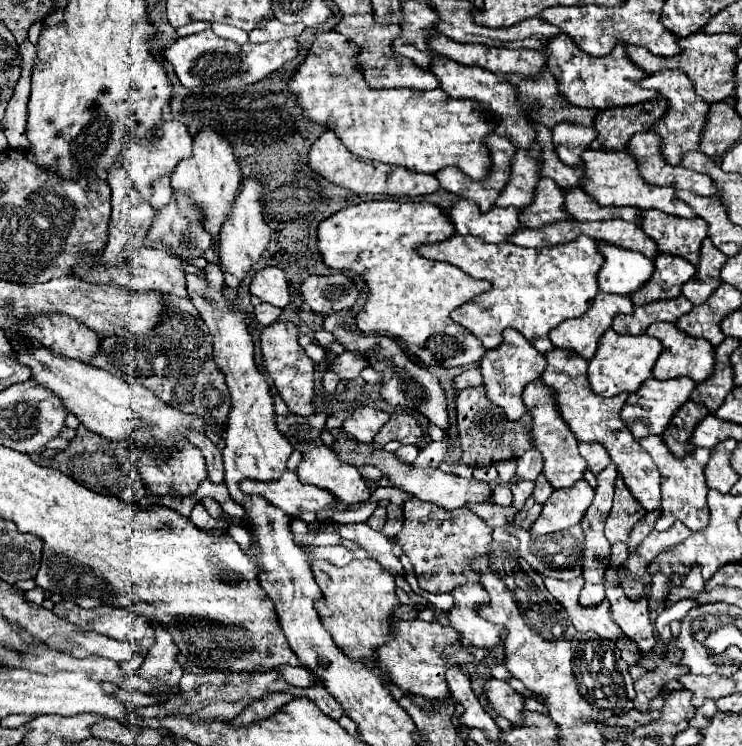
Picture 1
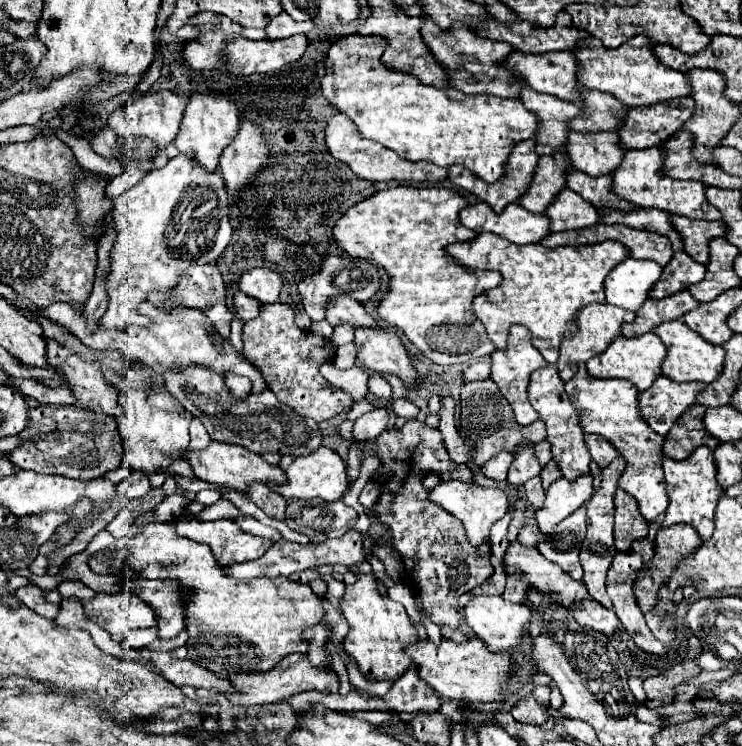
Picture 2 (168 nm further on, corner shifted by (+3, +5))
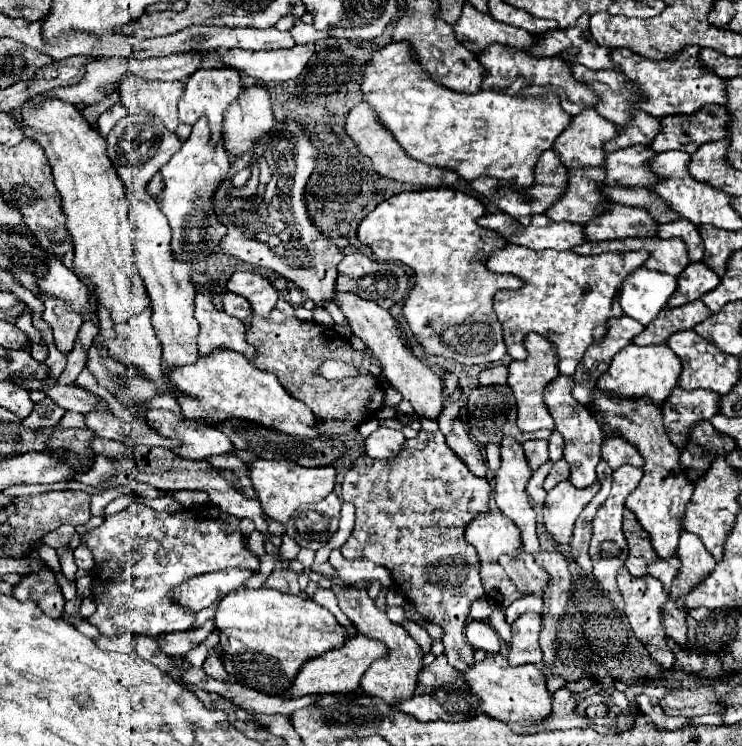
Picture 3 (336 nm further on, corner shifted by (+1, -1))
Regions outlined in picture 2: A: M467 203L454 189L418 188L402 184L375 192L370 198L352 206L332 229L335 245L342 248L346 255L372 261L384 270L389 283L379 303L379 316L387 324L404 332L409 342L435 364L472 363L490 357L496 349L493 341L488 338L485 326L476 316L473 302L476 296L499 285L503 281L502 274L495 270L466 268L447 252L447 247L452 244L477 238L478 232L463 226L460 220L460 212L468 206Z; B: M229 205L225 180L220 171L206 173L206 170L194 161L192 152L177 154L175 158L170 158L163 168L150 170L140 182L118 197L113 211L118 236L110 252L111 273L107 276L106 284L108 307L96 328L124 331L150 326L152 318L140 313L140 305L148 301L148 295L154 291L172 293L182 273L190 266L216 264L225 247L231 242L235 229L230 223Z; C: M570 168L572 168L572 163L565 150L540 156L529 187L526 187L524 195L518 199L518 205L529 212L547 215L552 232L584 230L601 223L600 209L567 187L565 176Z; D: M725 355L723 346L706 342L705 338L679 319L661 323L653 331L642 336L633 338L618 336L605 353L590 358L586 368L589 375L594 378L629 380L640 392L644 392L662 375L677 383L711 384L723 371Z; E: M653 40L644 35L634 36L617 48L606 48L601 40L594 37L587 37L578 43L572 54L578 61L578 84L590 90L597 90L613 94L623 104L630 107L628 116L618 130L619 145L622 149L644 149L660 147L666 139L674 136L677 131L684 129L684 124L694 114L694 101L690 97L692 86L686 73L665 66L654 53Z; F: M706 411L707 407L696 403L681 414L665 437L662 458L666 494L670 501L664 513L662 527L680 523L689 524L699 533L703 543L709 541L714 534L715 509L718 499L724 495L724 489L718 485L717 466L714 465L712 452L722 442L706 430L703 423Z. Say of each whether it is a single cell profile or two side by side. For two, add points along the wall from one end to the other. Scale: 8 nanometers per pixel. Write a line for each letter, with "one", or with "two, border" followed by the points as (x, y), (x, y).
A: one
B: one
C: two, border (568, 187), (565, 187), (553, 199), (546, 208), (545, 213)
D: two, border (651, 331), (666, 347), (666, 354), (661, 363), (662, 374)
E: two, border (689, 97), (674, 97), (648, 106), (630, 108)
F: two, border (711, 451), (705, 445), (699, 445), (683, 459), (677, 460), (663, 455)

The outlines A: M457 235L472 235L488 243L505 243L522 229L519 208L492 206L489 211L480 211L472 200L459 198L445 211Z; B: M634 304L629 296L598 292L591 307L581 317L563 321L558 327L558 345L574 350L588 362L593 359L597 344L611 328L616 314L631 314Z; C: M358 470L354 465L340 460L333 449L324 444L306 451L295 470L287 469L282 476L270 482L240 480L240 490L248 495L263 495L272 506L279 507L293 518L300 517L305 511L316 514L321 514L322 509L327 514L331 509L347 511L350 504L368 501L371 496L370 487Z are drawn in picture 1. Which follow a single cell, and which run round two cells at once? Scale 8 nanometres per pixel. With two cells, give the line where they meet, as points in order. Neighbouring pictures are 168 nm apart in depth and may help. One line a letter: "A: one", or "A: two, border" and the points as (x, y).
A: one
B: one
C: two, border (295, 470), (297, 477), (302, 482), (327, 489), (342, 502), (349, 504)

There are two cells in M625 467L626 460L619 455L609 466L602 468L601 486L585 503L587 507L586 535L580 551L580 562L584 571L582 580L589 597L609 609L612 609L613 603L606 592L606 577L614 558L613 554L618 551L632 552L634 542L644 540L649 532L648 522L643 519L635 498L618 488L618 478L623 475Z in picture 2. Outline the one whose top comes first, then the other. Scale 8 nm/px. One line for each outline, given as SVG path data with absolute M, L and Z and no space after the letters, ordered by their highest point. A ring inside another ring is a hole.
M619 455L613 459L609 466L602 468L601 486L597 491L594 491L591 499L585 503L587 507L586 535L580 551L580 562L584 571L582 580L585 583L589 597L609 609L612 609L613 603L606 592L607 570L611 567L613 554L618 552L614 540L614 495L618 489L618 478L623 475L625 467L626 460Z
M618 488L614 495L614 540L616 550L632 552L634 542L647 538L649 525L643 519L639 505L633 496Z

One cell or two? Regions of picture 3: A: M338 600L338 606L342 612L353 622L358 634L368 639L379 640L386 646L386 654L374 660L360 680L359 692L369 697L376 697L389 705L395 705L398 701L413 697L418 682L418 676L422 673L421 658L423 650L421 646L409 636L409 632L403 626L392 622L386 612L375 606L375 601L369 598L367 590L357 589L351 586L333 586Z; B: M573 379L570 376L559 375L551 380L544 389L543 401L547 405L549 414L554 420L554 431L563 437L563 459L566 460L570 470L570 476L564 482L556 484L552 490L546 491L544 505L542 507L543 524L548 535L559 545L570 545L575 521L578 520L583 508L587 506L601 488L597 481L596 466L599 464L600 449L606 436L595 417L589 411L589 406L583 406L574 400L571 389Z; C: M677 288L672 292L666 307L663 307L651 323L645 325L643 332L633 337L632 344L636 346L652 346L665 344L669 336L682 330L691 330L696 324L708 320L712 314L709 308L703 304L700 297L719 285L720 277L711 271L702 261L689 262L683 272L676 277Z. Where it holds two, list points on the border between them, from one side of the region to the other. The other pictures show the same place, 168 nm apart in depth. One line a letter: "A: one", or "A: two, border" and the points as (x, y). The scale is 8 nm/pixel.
A: one
B: two, border (567, 479), (577, 488), (587, 487), (596, 481)
C: two, border (699, 299), (688, 301), (676, 307), (665, 307)

